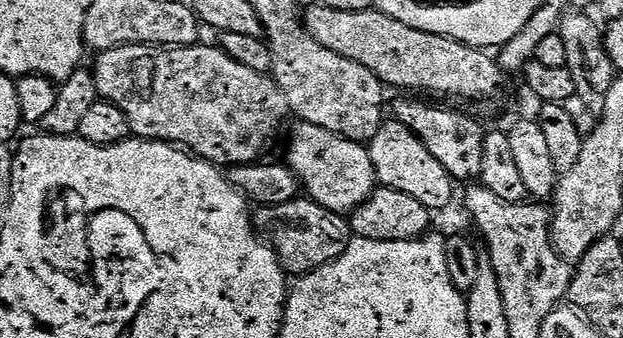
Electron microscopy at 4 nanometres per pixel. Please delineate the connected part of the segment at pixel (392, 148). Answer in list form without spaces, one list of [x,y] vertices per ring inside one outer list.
[[[395,118],[382,123],[379,134],[375,134],[367,147],[380,187],[399,190],[418,202],[423,202],[423,206],[427,206],[433,214],[443,211],[452,202],[455,187],[453,176],[447,174],[442,164],[431,155],[431,150],[427,150],[427,146],[423,146],[423,142],[419,142],[419,138],[415,138],[415,134],[411,134],[411,130],[407,130],[407,126]]]

